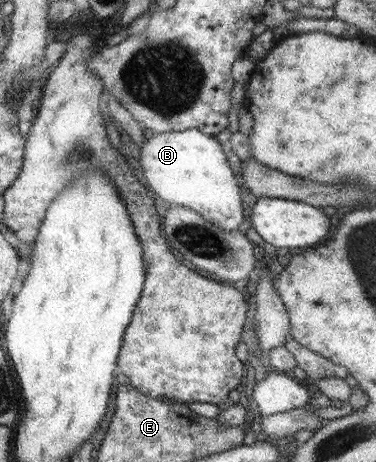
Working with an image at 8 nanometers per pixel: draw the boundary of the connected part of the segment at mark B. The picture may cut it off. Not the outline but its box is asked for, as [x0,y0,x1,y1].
[139,128,245,233]

